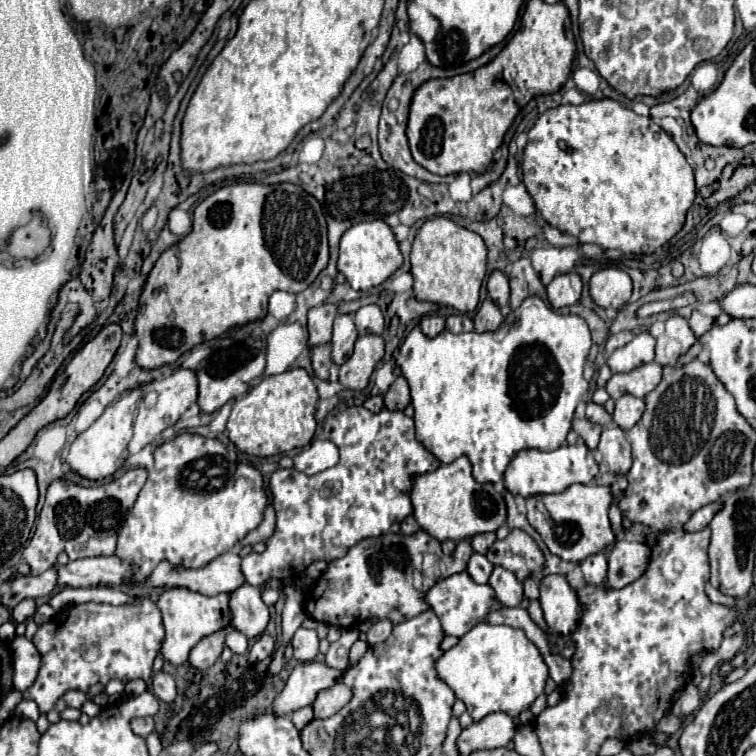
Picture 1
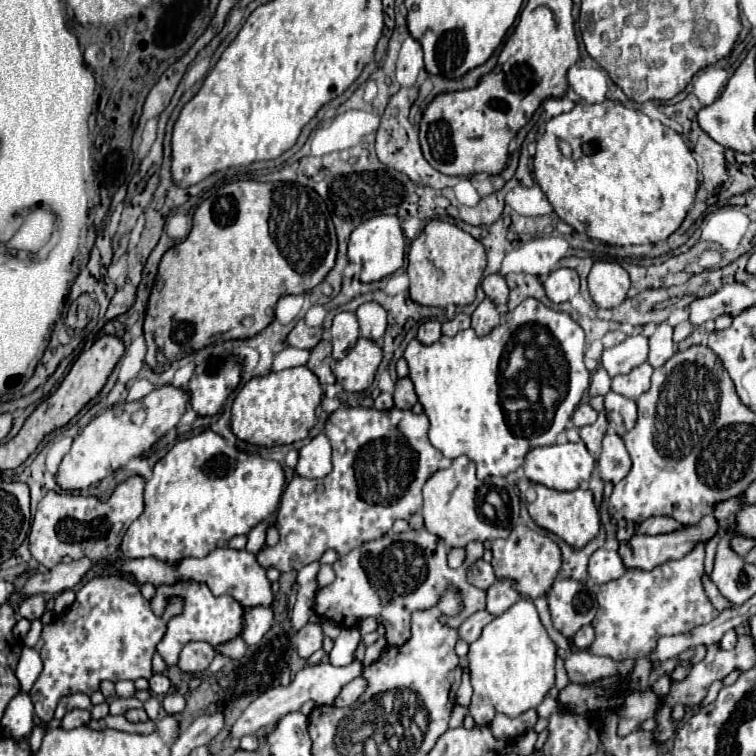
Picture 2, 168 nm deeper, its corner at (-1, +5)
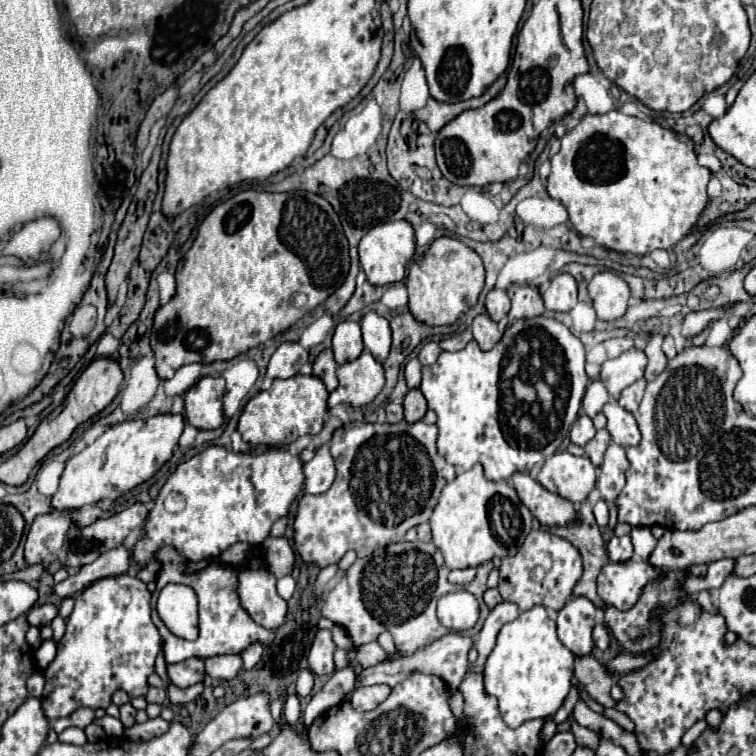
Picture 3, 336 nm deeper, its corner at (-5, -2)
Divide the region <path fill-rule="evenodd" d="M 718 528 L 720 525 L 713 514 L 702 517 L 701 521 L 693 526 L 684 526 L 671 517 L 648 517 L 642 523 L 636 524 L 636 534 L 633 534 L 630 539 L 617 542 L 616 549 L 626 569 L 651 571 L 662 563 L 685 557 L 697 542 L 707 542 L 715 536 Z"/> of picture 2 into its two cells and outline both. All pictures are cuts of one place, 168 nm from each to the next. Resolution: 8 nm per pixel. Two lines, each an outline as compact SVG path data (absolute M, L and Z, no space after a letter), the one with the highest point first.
M713 514L702 517L699 523L693 526L686 526L682 531L673 531L664 535L643 535L633 534L630 539L616 543L618 554L623 560L623 565L626 569L640 569L643 571L651 571L654 567L662 565L670 560L681 559L685 557L694 545L699 541L707 542L720 528L718 521L715 520Z
M654 516L648 517L642 523L636 524L636 534L664 535L666 533L673 533L673 531L682 531L685 528L686 526L671 517Z

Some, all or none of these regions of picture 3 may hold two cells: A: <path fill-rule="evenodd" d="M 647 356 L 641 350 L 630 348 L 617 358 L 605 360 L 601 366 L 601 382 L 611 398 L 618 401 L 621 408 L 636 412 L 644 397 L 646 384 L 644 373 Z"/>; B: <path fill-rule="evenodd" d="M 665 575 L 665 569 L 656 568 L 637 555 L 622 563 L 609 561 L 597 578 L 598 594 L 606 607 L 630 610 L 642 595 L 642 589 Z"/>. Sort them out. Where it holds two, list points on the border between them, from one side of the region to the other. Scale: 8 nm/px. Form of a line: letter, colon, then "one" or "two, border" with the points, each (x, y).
A: two, border (644, 377), (640, 377), (628, 385), (617, 398), (618, 400)
B: one

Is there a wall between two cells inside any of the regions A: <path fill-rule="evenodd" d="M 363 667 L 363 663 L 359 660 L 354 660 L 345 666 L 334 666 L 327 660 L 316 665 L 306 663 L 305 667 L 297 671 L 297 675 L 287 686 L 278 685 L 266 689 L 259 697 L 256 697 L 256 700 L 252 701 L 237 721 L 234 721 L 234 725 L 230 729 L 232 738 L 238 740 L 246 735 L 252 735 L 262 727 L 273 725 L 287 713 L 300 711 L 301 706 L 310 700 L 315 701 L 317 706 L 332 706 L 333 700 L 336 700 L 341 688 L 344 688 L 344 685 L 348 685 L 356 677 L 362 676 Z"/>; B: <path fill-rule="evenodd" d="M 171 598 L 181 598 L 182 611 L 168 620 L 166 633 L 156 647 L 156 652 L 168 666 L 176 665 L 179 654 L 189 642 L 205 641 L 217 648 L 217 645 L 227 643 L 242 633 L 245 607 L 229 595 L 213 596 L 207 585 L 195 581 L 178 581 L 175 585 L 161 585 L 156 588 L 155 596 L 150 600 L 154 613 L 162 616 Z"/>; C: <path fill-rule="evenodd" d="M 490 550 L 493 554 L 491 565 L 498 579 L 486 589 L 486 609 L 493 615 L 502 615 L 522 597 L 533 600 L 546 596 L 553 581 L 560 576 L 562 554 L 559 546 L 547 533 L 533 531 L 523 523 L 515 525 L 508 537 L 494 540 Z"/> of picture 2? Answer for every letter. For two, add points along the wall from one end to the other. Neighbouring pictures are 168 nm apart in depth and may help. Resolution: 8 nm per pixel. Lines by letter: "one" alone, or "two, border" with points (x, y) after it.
A: one
B: one
C: two, border (498, 578), (513, 579), (516, 590), (522, 596)

